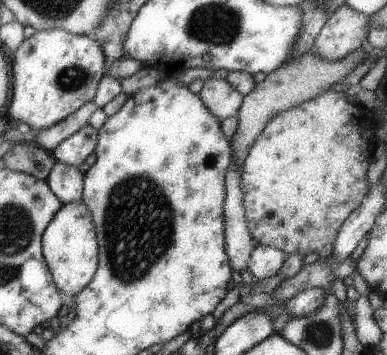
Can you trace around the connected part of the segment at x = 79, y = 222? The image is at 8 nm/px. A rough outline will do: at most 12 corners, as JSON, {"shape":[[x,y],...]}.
{"shape":[[83,201],[41,236],[52,288],[67,300],[94,276],[98,245]]}

